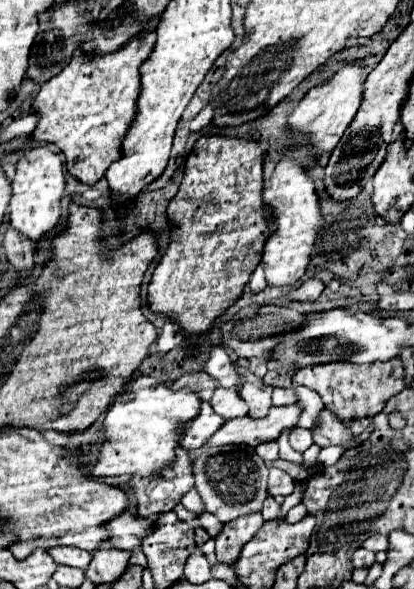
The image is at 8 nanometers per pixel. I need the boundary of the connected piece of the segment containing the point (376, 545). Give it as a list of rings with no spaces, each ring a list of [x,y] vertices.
[[[371,535],[371,537],[363,543],[363,547],[377,553],[377,551],[385,551],[385,549],[387,549],[387,543],[389,543],[387,535]]]

